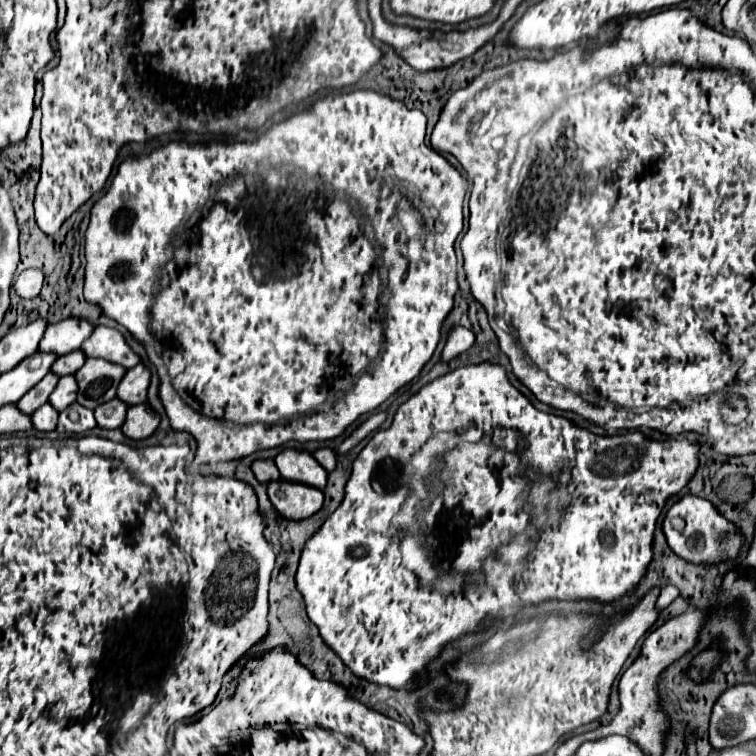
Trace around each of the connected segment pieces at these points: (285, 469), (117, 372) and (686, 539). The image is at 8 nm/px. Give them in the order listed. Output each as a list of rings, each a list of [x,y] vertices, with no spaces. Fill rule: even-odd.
[[[285,448],[275,456],[275,464],[283,480],[309,484],[319,490],[327,484],[327,470],[319,466],[319,462],[305,450]]]
[[[87,358],[83,368],[75,374],[79,382],[77,402],[93,410],[103,402],[113,400],[125,372],[125,368],[119,368],[119,364],[111,364],[109,360]]]
[[[691,494],[683,496],[679,502],[671,506],[663,520],[663,532],[671,550],[695,566],[719,564],[723,560],[729,560],[731,554],[739,554],[741,546],[745,544],[745,536],[741,534],[737,524],[727,520],[709,500]]]

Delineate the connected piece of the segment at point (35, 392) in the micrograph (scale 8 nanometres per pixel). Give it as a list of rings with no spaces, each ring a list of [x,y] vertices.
[[[49,372],[41,382],[37,382],[37,384],[17,402],[19,410],[21,410],[21,412],[27,412],[27,414],[33,414],[39,406],[43,406],[43,404],[49,400],[51,392],[55,390],[57,380],[59,380],[59,378],[53,376],[53,372]]]

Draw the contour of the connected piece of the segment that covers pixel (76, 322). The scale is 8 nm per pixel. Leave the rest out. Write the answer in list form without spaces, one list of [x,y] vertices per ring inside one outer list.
[[[65,318],[61,322],[49,324],[45,336],[39,344],[41,352],[55,352],[57,356],[65,356],[75,348],[81,348],[83,340],[91,336],[95,326],[89,320],[79,318]]]

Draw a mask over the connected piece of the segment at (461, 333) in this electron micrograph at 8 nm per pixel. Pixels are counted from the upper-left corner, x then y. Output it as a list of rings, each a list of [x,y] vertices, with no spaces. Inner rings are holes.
[[[465,326],[451,328],[451,332],[447,336],[447,344],[443,348],[443,360],[449,362],[451,358],[455,358],[461,352],[465,352],[473,342],[475,342],[475,334],[471,330],[467,330]]]

